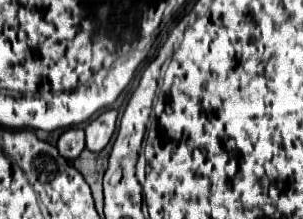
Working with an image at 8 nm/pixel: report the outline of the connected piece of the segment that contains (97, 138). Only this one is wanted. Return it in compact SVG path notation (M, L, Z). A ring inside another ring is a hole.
M105 111L97 119L93 119L85 133L87 133L87 149L93 153L99 153L105 149L105 145L111 141L117 125L117 111Z

